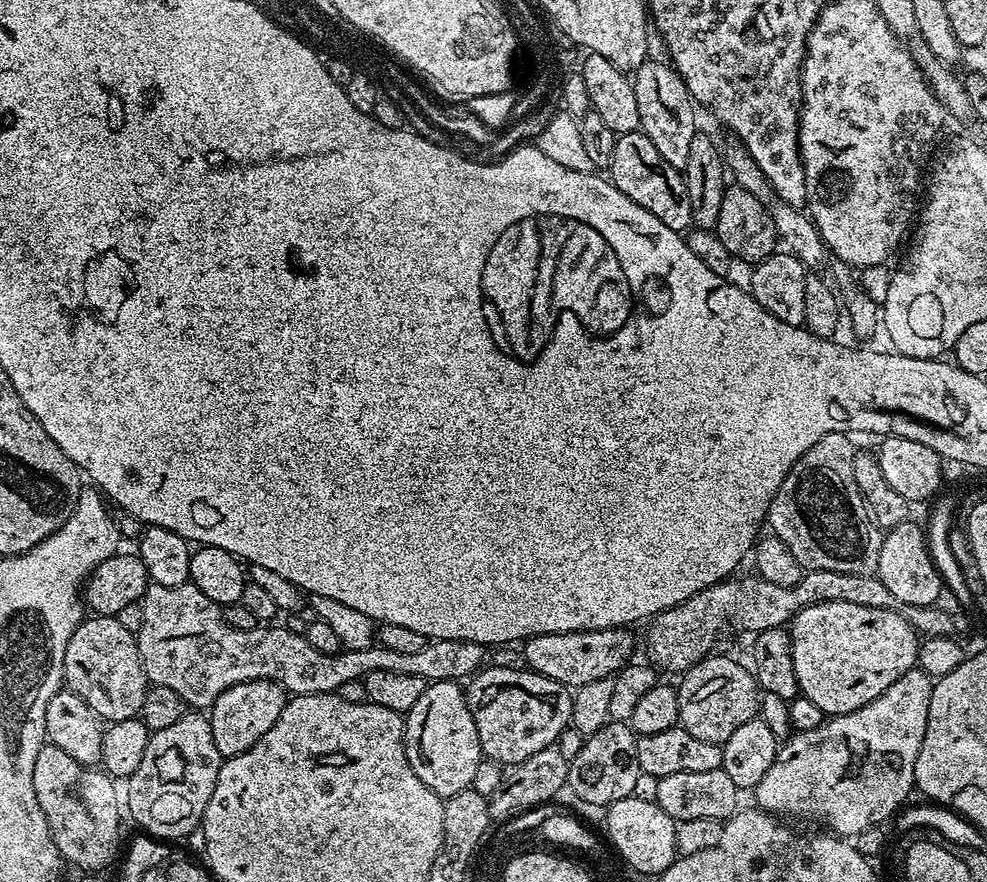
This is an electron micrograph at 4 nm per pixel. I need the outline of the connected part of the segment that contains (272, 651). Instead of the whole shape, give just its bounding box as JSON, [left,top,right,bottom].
[135,583,485,710]

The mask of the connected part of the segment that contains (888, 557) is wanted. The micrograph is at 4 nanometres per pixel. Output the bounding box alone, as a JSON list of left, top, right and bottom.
[875,519,942,608]

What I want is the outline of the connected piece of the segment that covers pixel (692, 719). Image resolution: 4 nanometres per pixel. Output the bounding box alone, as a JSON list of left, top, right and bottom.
[678,654,761,746]

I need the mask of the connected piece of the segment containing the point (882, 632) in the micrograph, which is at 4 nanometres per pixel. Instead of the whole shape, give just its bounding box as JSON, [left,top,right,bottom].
[790,602,918,717]

